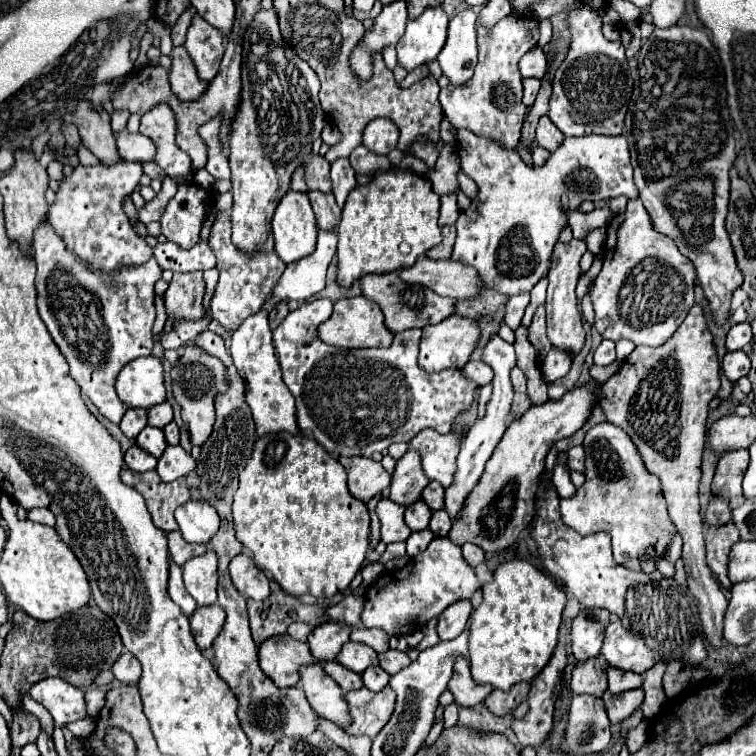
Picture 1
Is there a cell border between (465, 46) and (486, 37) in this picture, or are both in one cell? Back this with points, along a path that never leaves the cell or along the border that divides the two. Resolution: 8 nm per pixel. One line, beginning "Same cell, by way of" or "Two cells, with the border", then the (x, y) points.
Two cells, with the border (450, 83), (456, 85), (465, 84), (471, 78), (472, 73), (474, 73), (478, 62), (477, 22)

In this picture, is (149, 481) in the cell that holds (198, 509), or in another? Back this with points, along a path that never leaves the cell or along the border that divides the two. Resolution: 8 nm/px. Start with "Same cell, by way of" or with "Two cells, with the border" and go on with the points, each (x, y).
Two cells, with the border (180, 530), (179, 525), (177, 524), (177, 519), (174, 515), (175, 510), (179, 506), (186, 504), (192, 497)

